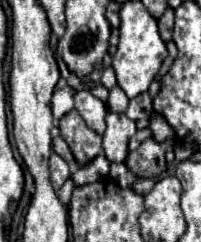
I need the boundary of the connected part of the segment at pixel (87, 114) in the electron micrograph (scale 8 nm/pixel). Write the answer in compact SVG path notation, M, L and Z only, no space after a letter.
M90 90L76 92L74 102L76 102L76 110L80 112L80 116L84 118L88 128L94 130L96 134L104 134L104 130L106 130L104 118L106 118L106 112L108 112L106 104L102 100L98 100Z

